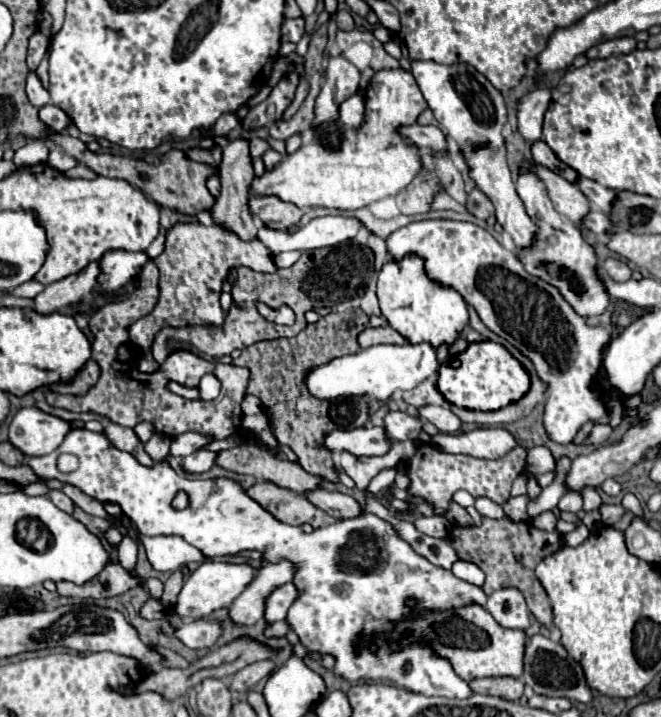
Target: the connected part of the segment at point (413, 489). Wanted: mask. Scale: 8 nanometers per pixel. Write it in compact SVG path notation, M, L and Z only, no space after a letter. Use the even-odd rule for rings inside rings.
M420 444L412 460L408 460L408 476L412 480L408 494L430 500L436 506L436 512L446 510L456 490L468 490L474 498L486 496L496 504L504 504L510 498L510 488L514 478L522 474L524 468L526 468L526 450L522 446L516 446L514 450L510 450L506 456L498 460L480 460L472 456L462 456L462 454L458 456L444 454L442 450L436 450L430 444Z

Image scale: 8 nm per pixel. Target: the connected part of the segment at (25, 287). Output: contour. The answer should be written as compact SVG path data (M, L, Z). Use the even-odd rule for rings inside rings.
M31 280L30 282L26 282L21 284L17 288L15 288L10 294L23 297L23 298L34 298L40 292L44 290L45 286L36 280Z

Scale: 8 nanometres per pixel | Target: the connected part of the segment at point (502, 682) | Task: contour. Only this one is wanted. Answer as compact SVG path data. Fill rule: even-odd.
M502 676L502 678L476 678L470 682L470 688L478 694L490 694L490 696L500 696L506 700L518 700L524 692L524 682L512 676Z

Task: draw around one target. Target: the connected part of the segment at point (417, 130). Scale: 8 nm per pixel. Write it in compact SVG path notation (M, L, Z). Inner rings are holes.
M408 126L408 130L404 130L404 134L408 134L408 138L412 138L412 142L416 142L416 146L432 150L432 152L444 152L448 150L448 136L444 130L440 130L438 126Z

